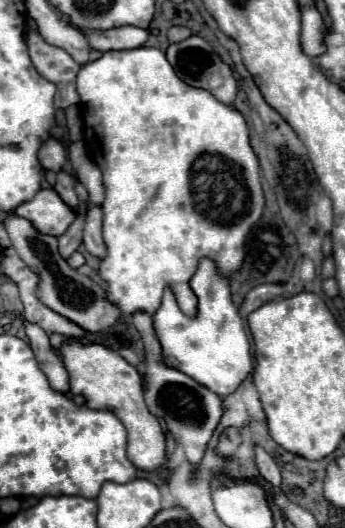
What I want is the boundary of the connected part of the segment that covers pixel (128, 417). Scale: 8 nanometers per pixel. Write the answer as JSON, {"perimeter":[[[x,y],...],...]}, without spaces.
{"perimeter":[[[70,338],[58,350],[70,374],[70,392],[82,394],[86,404],[94,410],[112,410],[128,432],[128,458],[144,472],[156,472],[166,462],[166,436],[160,422],[150,414],[144,402],[142,378],[118,352],[106,346],[84,346],[80,340]]]}

